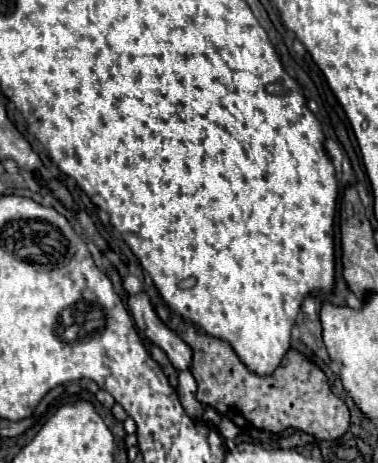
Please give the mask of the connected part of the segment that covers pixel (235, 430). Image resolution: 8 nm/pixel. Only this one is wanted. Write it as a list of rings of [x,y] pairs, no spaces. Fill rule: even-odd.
[[[222,420],[222,424],[218,426],[220,434],[226,438],[226,440],[234,440],[242,434],[242,428],[238,428],[236,424],[232,424],[232,420]]]

